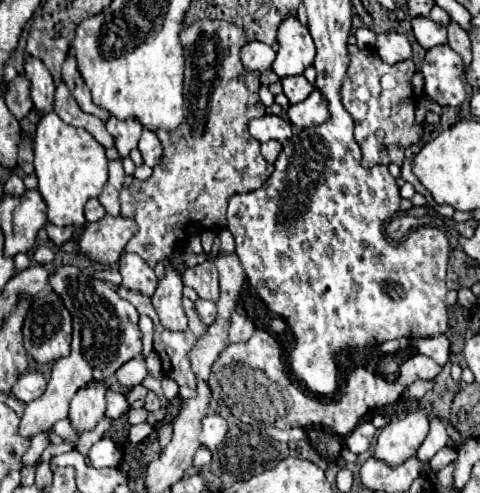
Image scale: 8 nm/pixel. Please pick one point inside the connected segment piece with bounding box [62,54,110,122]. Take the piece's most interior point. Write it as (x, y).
(70, 75)

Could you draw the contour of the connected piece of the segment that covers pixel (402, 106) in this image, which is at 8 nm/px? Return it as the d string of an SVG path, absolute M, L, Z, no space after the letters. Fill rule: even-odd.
M350 46L348 50L350 66L342 88L342 102L356 122L354 136L362 148L362 166L372 168L376 164L402 164L404 148L416 144L422 136L422 126L414 120L416 98L410 86L410 78L416 72L414 62L406 60L390 66L376 56L374 48L360 50L358 46ZM392 148L398 148L398 152Z

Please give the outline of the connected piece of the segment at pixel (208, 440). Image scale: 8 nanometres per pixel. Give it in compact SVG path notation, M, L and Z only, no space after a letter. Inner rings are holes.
M208 414L204 420L202 420L202 432L200 432L200 444L210 448L210 450L216 450L216 446L224 440L228 432L228 424L226 420L220 416L220 414Z

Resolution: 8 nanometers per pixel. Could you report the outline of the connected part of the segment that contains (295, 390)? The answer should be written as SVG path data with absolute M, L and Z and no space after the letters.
M256 330L248 342L228 344L224 348L220 358L212 366L212 376L208 382L214 400L228 406L230 412L244 424L250 424L254 428L276 426L280 430L306 424L322 424L344 438L370 410L378 410L382 406L398 402L412 382L416 382L418 378L432 380L440 374L440 370L442 368L432 358L422 354L408 358L400 366L400 374L394 382L388 382L384 376L372 374L366 368L354 368L346 380L344 396L338 402L321 402L306 394L301 387L296 387L298 384L290 382L290 375L282 361L280 344L266 330Z

